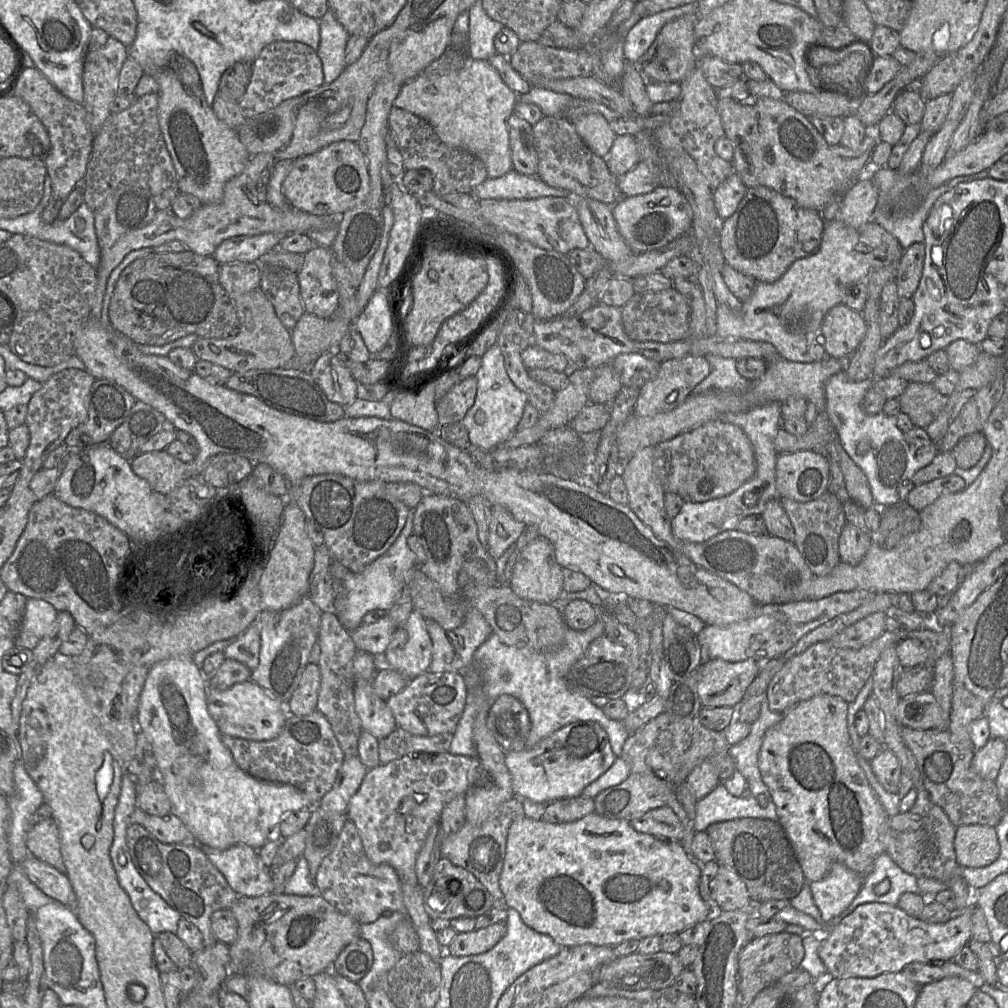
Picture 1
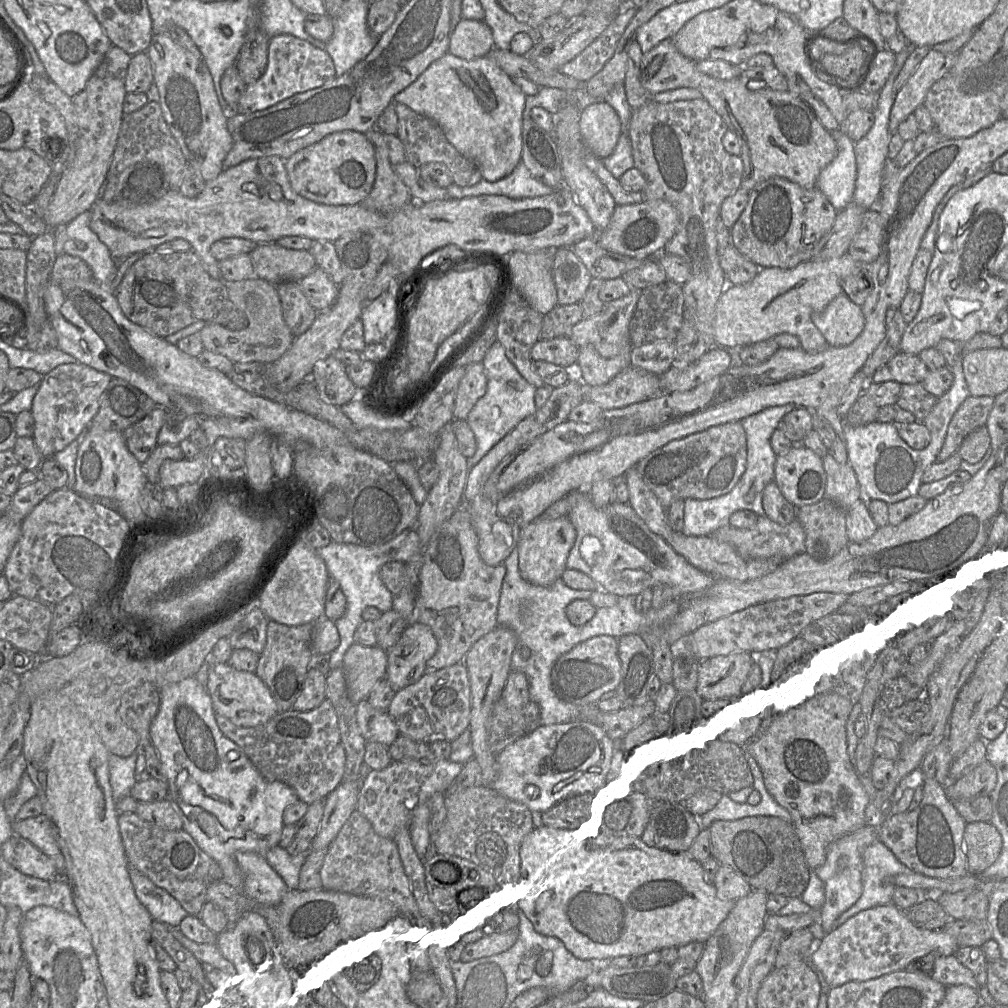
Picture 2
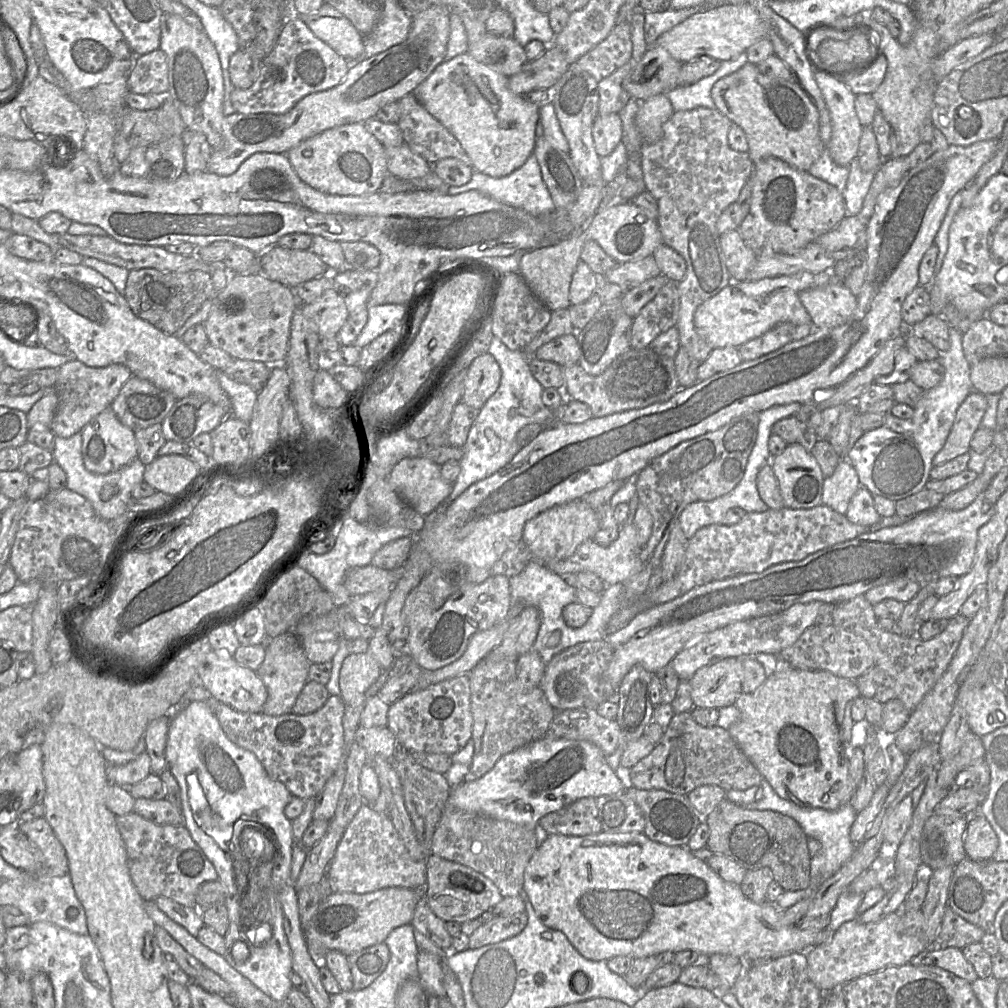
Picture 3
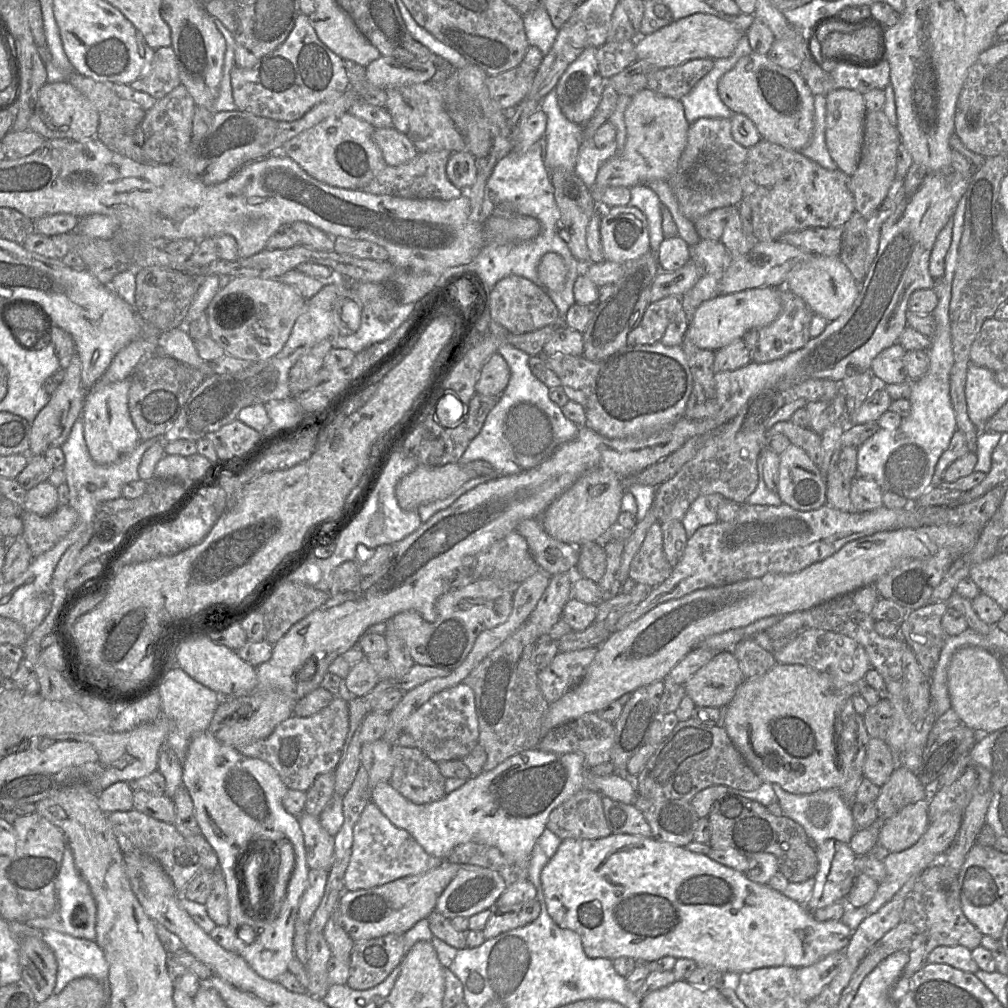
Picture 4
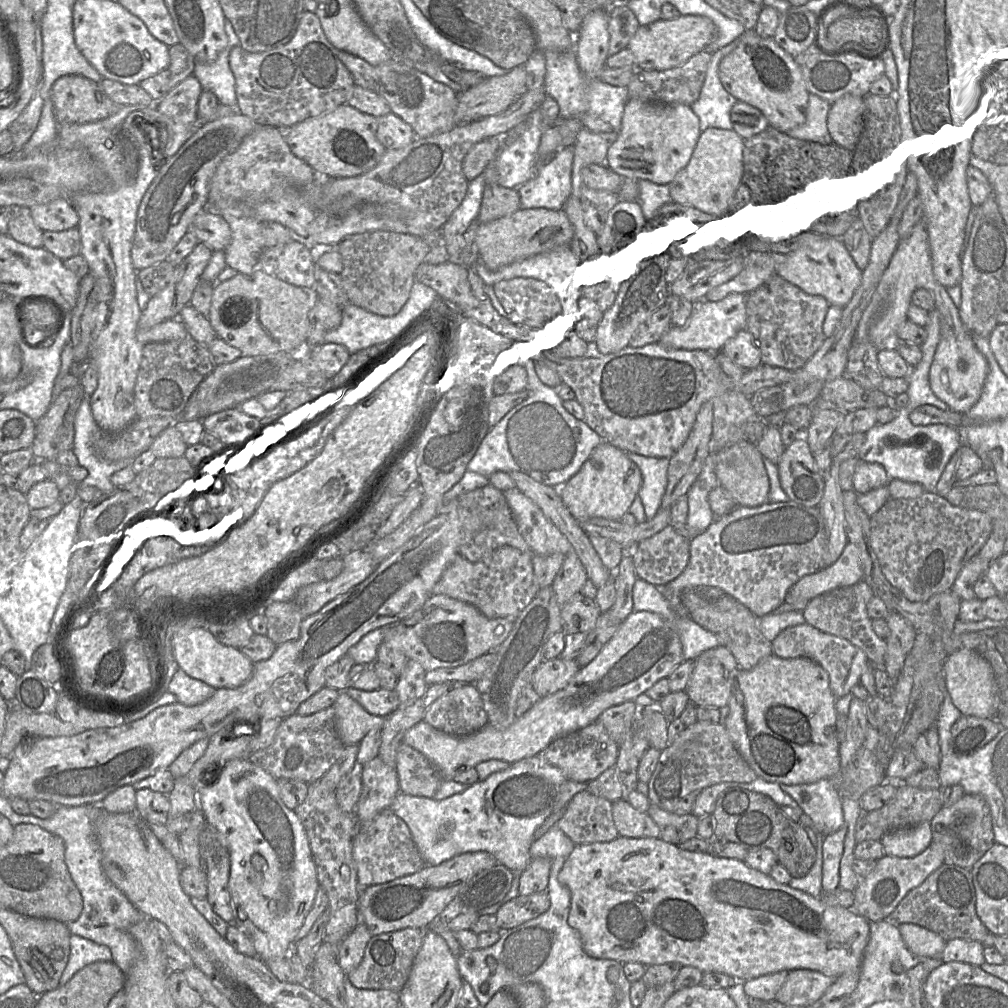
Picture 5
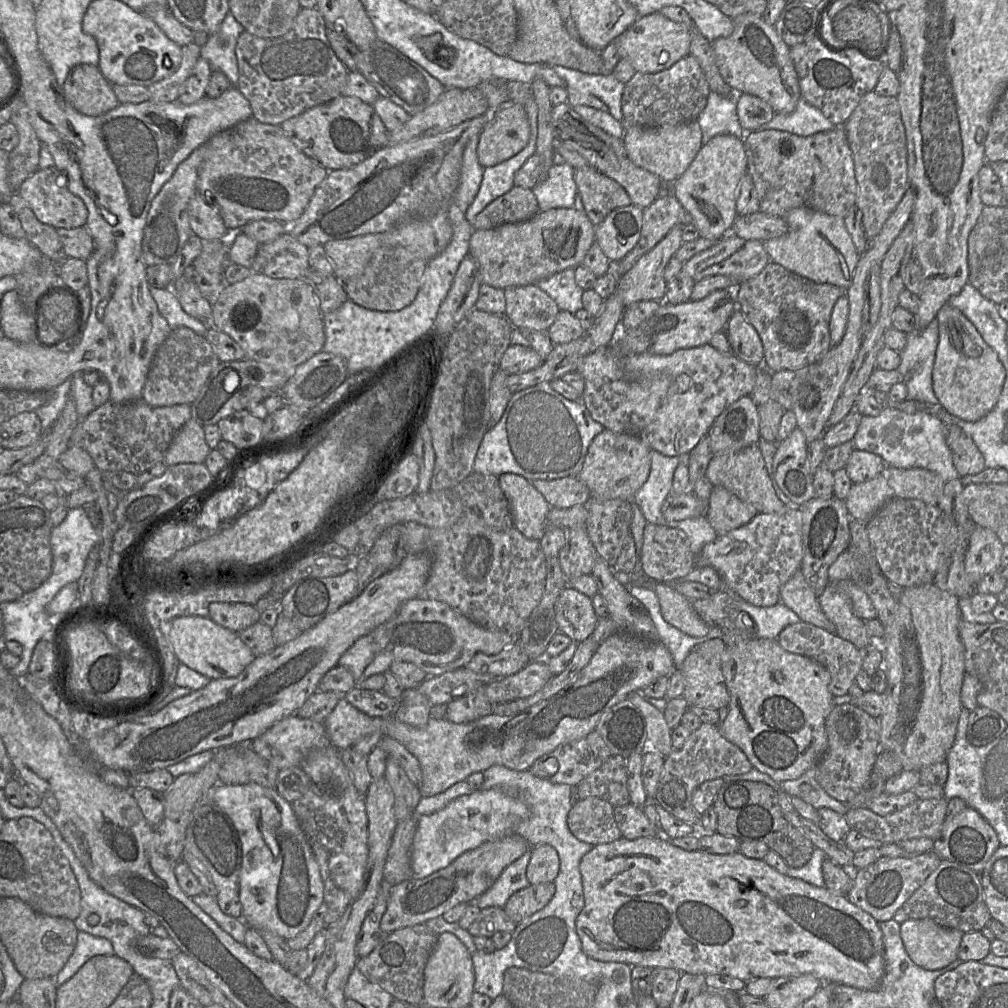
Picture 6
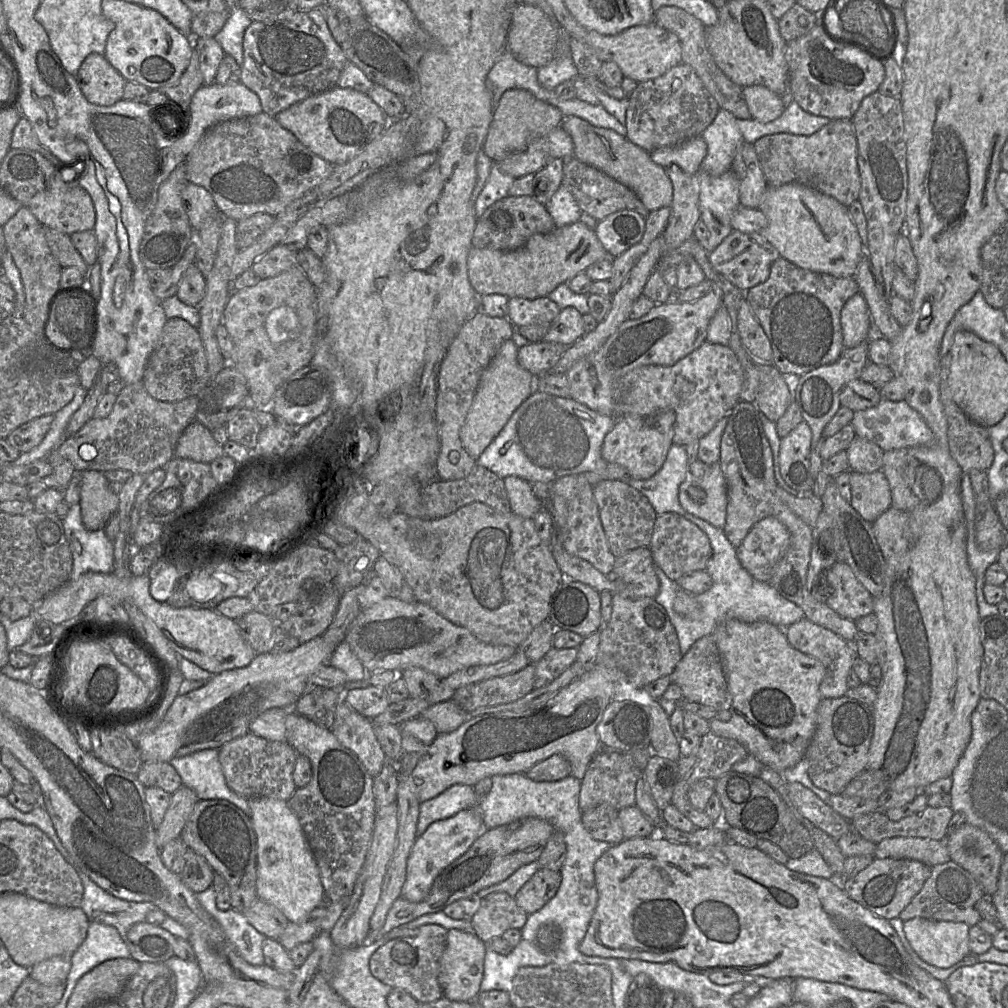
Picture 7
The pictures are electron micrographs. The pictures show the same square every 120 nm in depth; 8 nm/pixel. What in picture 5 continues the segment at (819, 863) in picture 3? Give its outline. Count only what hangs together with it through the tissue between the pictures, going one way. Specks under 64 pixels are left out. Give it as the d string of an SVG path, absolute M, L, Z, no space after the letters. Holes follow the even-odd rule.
M832 779L796 785L780 784L780 787L796 801L821 835L831 835L843 826L842 797ZM805 796L809 796L808 801L804 800Z

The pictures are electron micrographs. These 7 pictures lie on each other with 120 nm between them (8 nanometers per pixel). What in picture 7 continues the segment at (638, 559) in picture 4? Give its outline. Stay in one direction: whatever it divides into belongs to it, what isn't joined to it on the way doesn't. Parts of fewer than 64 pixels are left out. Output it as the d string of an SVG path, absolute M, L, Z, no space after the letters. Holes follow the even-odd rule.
M674 512L657 516L649 548L656 566L673 581L689 572L705 570L712 555L708 536L697 525Z

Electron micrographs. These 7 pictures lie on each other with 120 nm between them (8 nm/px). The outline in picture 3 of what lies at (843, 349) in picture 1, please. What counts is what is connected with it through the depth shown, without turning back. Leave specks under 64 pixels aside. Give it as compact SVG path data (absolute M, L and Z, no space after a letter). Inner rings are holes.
M837 280L804 290L799 298L816 329L828 329L845 323L858 304L857 296Z

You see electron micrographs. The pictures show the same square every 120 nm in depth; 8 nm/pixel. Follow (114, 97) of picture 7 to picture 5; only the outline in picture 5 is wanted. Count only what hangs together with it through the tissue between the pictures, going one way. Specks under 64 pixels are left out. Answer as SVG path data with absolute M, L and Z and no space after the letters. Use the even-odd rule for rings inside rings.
M81 75L60 77L51 90L58 126L64 123L84 124L112 115L112 100L97 83Z

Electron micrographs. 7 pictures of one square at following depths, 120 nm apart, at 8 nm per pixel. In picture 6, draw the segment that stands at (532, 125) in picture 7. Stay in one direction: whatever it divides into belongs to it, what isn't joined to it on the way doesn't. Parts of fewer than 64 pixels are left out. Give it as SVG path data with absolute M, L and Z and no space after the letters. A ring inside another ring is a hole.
M502 103L480 133L477 156L483 168L495 166L519 153L528 143L530 125L520 104Z

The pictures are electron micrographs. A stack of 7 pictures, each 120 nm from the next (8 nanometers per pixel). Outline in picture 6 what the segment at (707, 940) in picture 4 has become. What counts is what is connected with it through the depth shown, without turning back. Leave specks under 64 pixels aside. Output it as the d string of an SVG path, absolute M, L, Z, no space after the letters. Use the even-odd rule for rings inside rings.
M663 835L626 839L594 846L581 859L579 870L582 877L584 907L576 918L576 932L583 952L592 959L602 962L621 962L631 966L648 968L670 968L681 974L726 975L749 982L759 978L811 974L822 982L834 982L863 990L875 989L885 973L883 932L880 924L845 895L834 893L826 887L817 887L801 879L779 873L765 860L748 858L740 851L732 854L711 854L701 850L687 851L674 846Z

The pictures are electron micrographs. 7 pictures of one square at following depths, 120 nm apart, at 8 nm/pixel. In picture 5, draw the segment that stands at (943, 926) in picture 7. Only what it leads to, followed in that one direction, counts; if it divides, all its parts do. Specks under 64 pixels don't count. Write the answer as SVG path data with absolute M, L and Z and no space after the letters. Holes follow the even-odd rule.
M912 923L899 924L898 928L906 946L914 955L921 958L941 958L947 941L940 935Z

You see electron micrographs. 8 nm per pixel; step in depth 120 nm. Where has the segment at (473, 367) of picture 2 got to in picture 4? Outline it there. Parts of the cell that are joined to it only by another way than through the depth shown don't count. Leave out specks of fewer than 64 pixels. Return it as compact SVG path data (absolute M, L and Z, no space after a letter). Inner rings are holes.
M494 353L484 364L476 383L476 393L486 396L500 396L506 389L511 370L499 353Z

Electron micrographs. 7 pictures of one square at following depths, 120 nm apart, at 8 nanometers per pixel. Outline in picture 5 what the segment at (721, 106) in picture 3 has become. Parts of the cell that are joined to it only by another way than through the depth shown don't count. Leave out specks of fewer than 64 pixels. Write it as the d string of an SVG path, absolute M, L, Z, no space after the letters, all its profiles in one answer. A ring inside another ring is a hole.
M754 29L746 30L738 38L737 47L721 60L719 78L725 90L737 101L759 109L770 127L786 133L804 124L810 93L794 57L773 38L762 38Z

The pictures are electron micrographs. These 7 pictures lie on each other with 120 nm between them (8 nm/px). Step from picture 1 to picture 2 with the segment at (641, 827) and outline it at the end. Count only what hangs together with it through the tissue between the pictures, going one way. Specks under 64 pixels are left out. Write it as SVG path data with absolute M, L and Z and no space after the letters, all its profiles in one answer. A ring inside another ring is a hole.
M651 794L645 828L640 837L648 846L688 850L699 831L698 817L687 809L683 799L668 799Z

